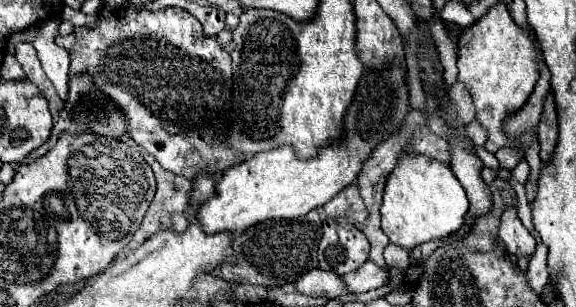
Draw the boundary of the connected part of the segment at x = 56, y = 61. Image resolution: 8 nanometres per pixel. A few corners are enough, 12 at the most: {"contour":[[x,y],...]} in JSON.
{"contour":[[58,19],[40,27],[34,49],[60,99],[68,93],[70,55],[54,43]]}

